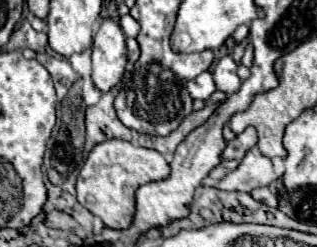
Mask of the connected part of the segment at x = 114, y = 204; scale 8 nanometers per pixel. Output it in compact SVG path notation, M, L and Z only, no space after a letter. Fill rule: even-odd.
M107 140L101 142L99 146L95 146L91 150L91 154L85 160L85 166L81 168L79 176L77 176L77 200L95 216L99 216L103 220L105 226L113 228L113 230L123 230L129 228L135 216L135 190L141 184L153 182L153 180L163 180L169 174L169 164L163 158L161 152L157 150L149 150L143 146L133 146L131 142L125 140Z

